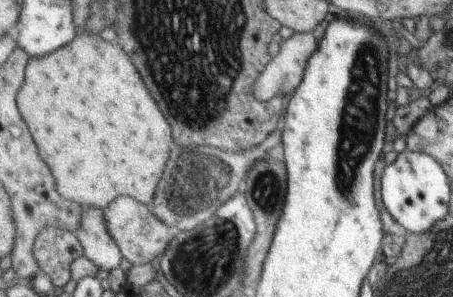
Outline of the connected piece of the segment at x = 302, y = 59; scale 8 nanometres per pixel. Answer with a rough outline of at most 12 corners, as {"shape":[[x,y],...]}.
{"shape":[[312,33],[284,40],[259,74],[253,96],[294,94],[319,48]]}

